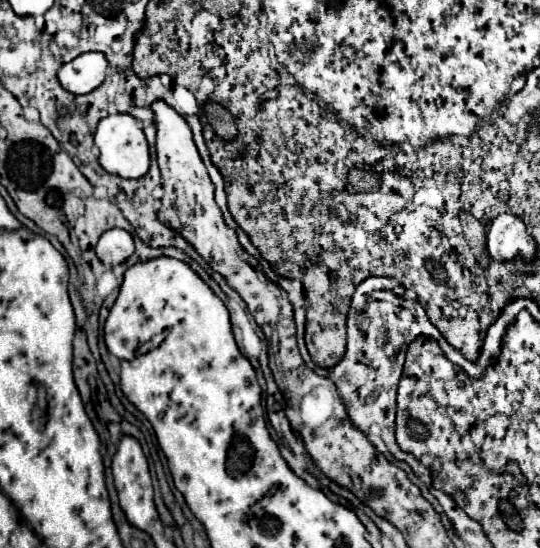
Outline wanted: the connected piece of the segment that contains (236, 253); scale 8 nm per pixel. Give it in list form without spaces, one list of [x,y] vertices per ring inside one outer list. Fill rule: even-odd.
[[[155,102],[151,106],[155,114],[155,126],[157,126],[157,162],[161,168],[161,178],[163,178],[163,190],[165,196],[161,198],[161,208],[159,208],[159,220],[177,230],[207,262],[209,266],[219,272],[227,284],[245,300],[249,312],[253,314],[255,322],[263,330],[268,344],[269,368],[275,376],[277,386],[283,390],[285,400],[289,402],[289,418],[295,426],[295,430],[301,430],[299,422],[299,404],[301,398],[311,392],[315,386],[329,386],[333,392],[333,382],[329,378],[317,376],[313,370],[309,370],[297,350],[295,342],[295,320],[293,320],[293,306],[289,304],[289,296],[283,288],[279,288],[275,282],[265,278],[261,268],[251,260],[251,256],[241,248],[235,230],[231,230],[219,206],[213,200],[213,182],[207,174],[207,168],[197,152],[197,146],[191,136],[189,124],[179,116],[173,108],[169,108],[165,102]],[[297,376],[297,382],[293,384],[291,378]]]

